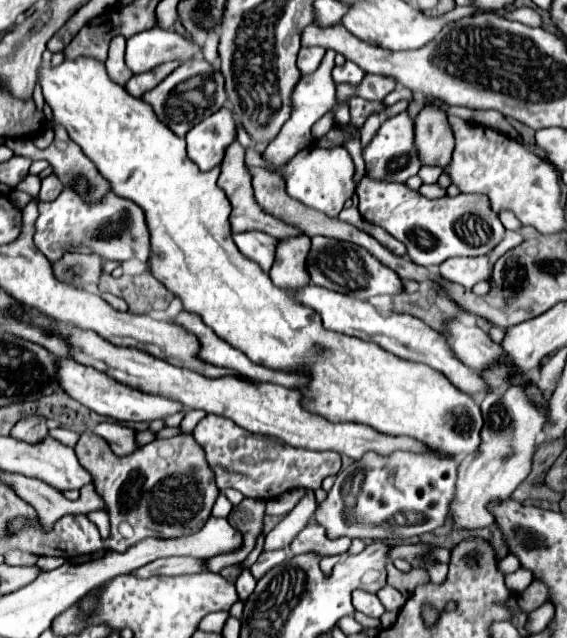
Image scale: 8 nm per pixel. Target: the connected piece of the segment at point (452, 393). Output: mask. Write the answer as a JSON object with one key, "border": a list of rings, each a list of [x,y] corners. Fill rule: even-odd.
{"border":[[[82,56],[64,60],[60,66],[42,64],[38,70],[38,82],[46,104],[52,108],[52,124],[66,128],[68,136],[110,182],[116,196],[136,202],[146,212],[152,244],[150,270],[168,290],[174,292],[174,296],[182,300],[184,310],[200,314],[206,326],[210,326],[222,340],[242,350],[256,364],[270,366],[274,370],[310,370],[310,386],[302,392],[304,406],[316,410],[324,418],[334,422],[360,422],[382,434],[410,436],[434,454],[460,458],[478,450],[482,414],[472,396],[464,394],[440,372],[424,364],[406,362],[372,342],[324,330],[314,310],[294,302],[288,292],[272,284],[268,274],[236,250],[228,224],[230,202],[224,190],[216,184],[220,166],[210,172],[198,170],[198,166],[186,156],[184,138],[174,136],[170,128],[162,126],[154,110],[150,110],[142,98],[130,96],[120,84],[112,82],[104,62],[92,56]]]}

